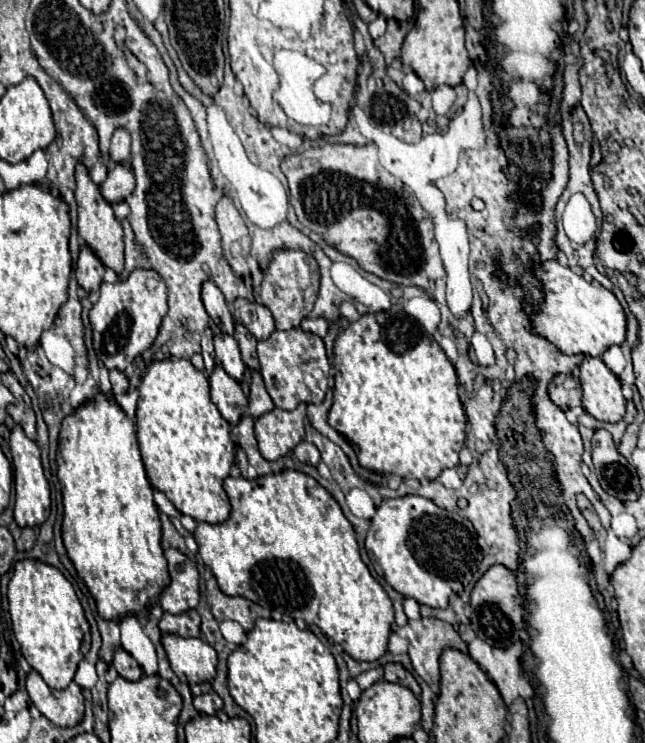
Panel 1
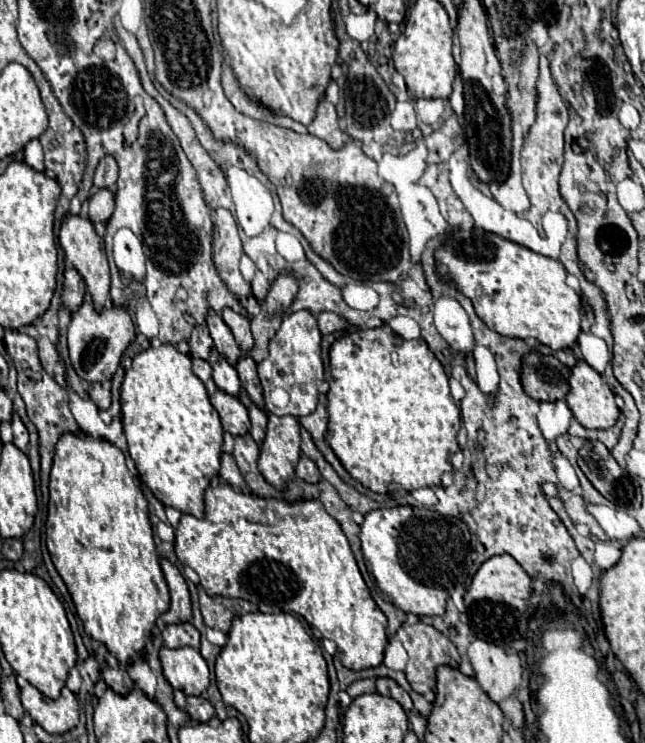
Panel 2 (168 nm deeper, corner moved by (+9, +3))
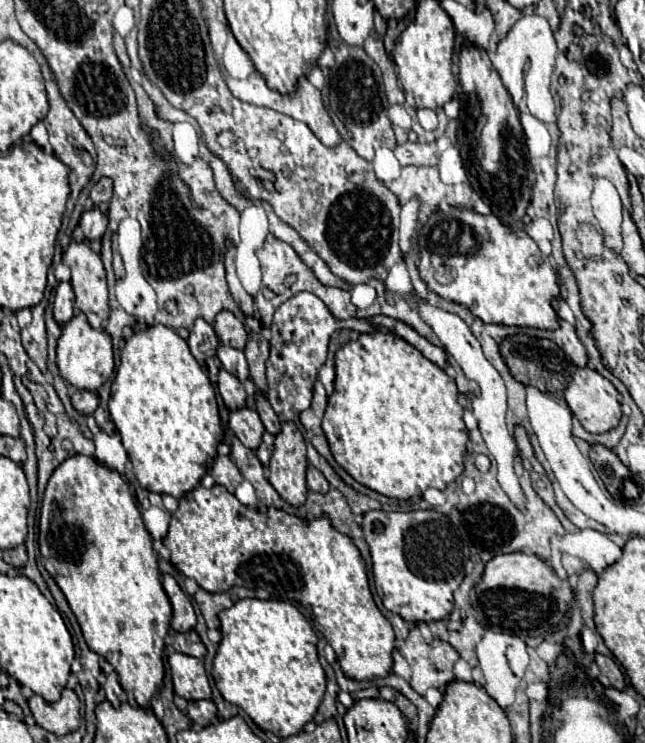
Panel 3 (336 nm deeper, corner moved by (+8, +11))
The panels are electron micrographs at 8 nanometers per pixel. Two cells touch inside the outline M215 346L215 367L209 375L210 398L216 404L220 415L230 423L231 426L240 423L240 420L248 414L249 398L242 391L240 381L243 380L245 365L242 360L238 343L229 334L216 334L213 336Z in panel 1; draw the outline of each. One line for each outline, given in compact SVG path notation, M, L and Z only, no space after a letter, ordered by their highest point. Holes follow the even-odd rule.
M216 334L213 336L215 346L215 365L224 368L224 371L240 383L245 373L238 343L229 334Z
M215 365L209 377L210 398L216 404L220 415L231 426L240 423L248 414L249 398L242 391L240 383L233 380L224 368Z

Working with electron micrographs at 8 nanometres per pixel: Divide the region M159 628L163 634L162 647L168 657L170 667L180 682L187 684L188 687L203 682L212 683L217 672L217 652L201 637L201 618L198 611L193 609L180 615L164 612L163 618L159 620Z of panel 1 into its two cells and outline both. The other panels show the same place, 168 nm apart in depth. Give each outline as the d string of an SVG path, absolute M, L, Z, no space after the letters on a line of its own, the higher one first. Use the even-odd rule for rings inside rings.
M196 609L180 615L163 613L159 620L159 628L163 635L174 634L184 638L201 638L201 618Z
M163 635L162 647L173 672L188 687L214 680L217 672L217 652L201 638Z

